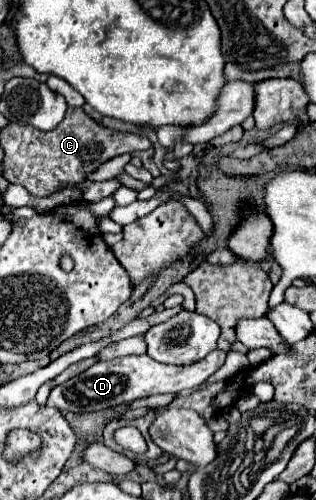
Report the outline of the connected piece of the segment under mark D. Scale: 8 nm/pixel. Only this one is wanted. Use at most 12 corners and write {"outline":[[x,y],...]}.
{"outline":[[227,352],[191,366],[143,356],[97,362],[47,406],[91,412],[197,388]]}

